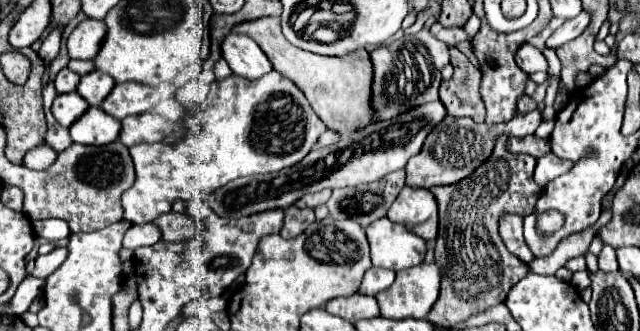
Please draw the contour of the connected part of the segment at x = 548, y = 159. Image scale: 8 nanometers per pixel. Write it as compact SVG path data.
M549 152L547 156L543 156L543 158L537 160L535 182L537 182L541 188L545 188L547 182L555 180L559 174L565 174L569 168L571 168L571 162L561 160L561 158L557 158L553 152Z

